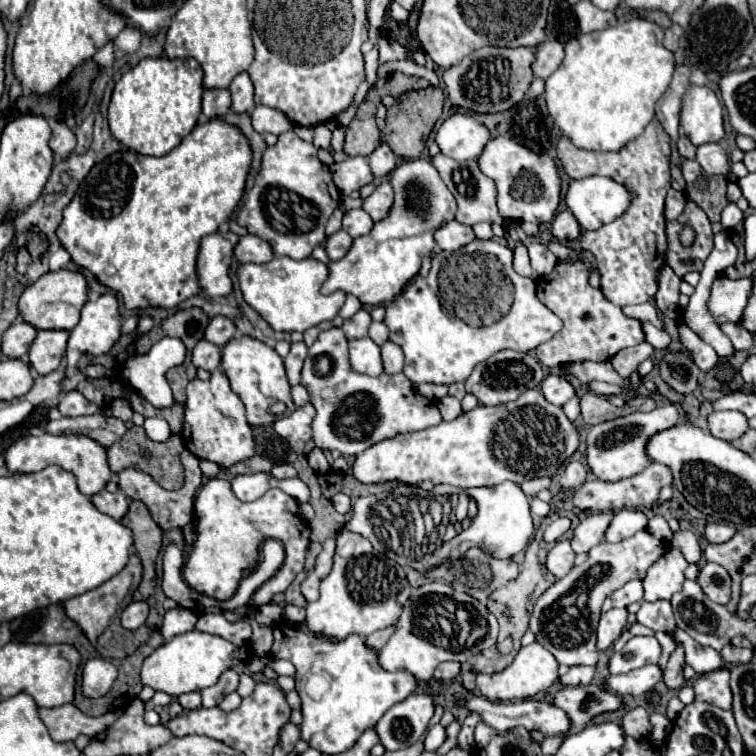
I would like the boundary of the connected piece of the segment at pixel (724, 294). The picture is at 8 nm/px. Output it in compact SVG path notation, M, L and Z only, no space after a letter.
M720 276L712 284L712 296L708 300L708 310L712 312L718 324L738 322L746 308L750 292L752 292L752 276L738 278L738 280Z

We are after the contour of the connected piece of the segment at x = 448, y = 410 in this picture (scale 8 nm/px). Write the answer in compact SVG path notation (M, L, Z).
M444 396L440 402L438 402L438 408L442 410L442 418L444 420L454 420L462 414L462 408L460 408L460 400L454 398L454 396Z

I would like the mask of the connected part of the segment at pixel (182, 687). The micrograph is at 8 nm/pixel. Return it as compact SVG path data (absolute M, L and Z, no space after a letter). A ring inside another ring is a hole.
M190 630L190 632L178 634L170 642L166 642L158 650L154 650L144 660L142 684L148 684L154 690L166 692L174 698L178 698L180 694L186 694L186 692L204 690L208 686L214 686L218 682L220 674L224 670L228 670L230 666L234 666L234 650L236 650L236 658L240 664L246 664L250 660L250 650L246 646L242 646L238 650L238 646L234 648L232 642L228 642L220 636L200 632L200 630Z

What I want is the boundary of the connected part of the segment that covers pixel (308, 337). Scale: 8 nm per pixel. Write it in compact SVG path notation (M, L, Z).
M328 322L328 324L318 324L318 326L312 326L312 328L308 328L306 332L304 332L304 342L306 342L306 346L312 346L314 344L314 340L318 338L318 334L322 332L322 330L328 330L332 324Z

